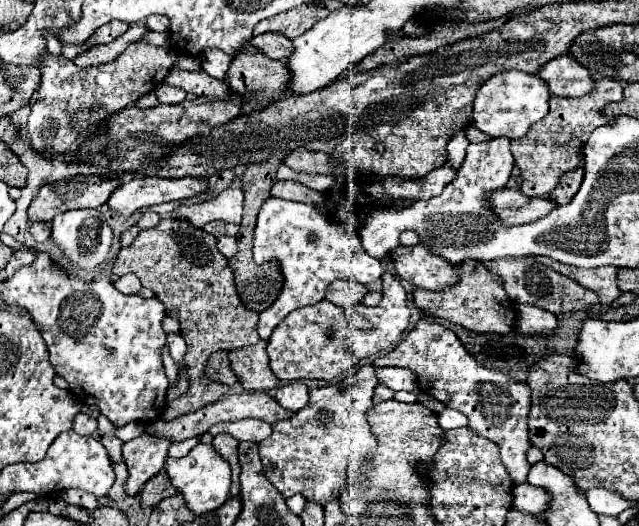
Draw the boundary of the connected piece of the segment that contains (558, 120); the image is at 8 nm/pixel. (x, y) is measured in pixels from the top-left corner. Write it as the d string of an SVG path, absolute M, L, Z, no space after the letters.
M597 78L593 80L593 90L581 98L563 98L563 96L551 96L549 98L549 114L541 118L539 122L531 124L529 132L521 138L511 140L511 154L515 158L515 164L521 170L521 192L529 198L541 198L549 194L555 184L559 182L559 176L567 170L583 168L585 160L581 156L581 150L585 142L589 140L591 132L599 126L611 124L615 118L603 114L603 108L611 102L623 100L623 82L615 78Z

